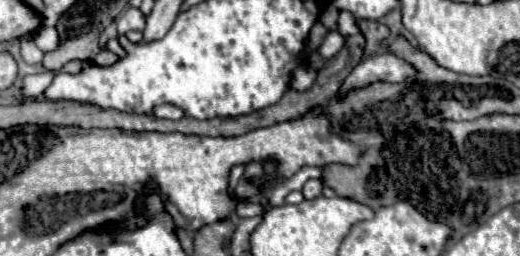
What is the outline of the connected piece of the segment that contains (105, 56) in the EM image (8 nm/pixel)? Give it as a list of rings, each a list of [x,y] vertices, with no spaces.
[[[101,51],[97,57],[95,57],[95,65],[99,65],[99,67],[111,67],[111,65],[115,65],[119,61],[119,57],[115,55],[115,53],[111,53],[111,51]]]

